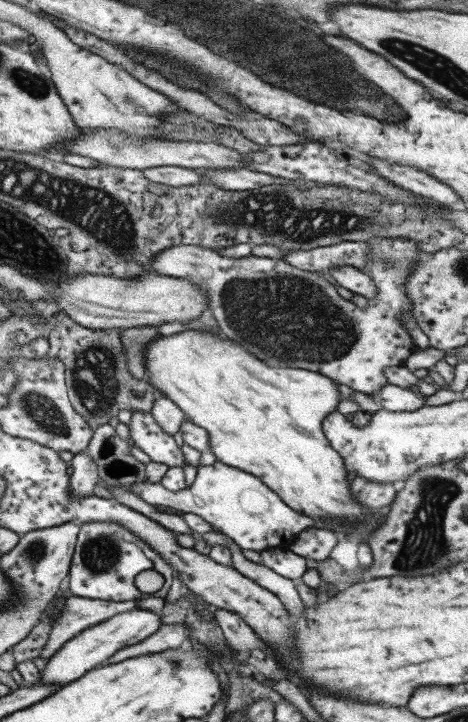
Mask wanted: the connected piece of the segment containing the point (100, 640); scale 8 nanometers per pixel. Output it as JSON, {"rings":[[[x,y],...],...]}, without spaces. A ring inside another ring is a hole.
{"rings":[[[135,608],[135,610],[129,610],[129,612],[115,614],[109,620],[103,620],[103,622],[99,622],[99,624],[95,624],[95,626],[79,632],[71,640],[67,640],[49,658],[45,670],[41,672],[41,680],[37,684],[47,684],[47,686],[63,688],[69,682],[81,678],[85,672],[93,670],[93,666],[99,666],[101,662],[105,662],[107,658],[111,658],[115,652],[147,640],[151,634],[155,634],[155,630],[159,630],[159,626],[161,626],[161,614],[155,614],[155,612],[149,612],[149,610]]]}

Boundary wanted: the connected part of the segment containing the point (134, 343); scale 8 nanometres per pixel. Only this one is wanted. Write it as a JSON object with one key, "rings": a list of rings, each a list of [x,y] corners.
{"rings":[[[137,326],[137,328],[127,328],[121,332],[121,342],[127,354],[127,366],[131,376],[137,380],[143,380],[147,374],[145,350],[149,342],[159,338],[157,328],[159,326]]]}

